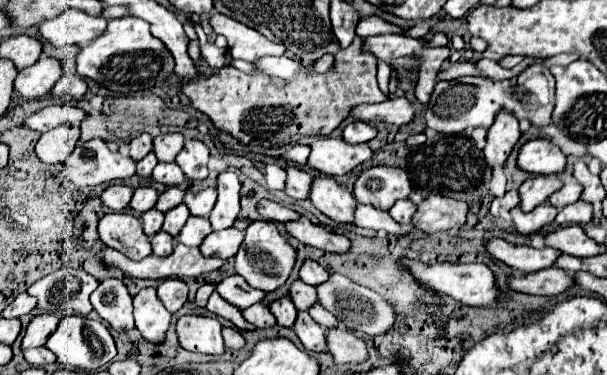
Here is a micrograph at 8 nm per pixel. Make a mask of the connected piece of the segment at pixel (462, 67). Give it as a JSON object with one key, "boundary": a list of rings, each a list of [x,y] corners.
{"boundary":[[[457,62],[453,64],[451,68],[447,70],[439,70],[437,72],[437,80],[459,80],[463,76],[473,76],[477,70],[475,70],[475,64],[469,64],[469,62]]]}

